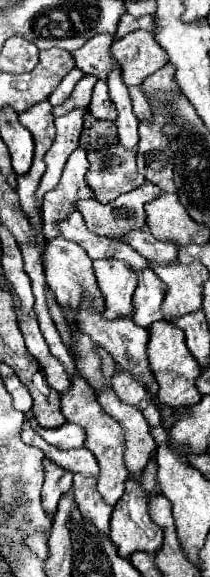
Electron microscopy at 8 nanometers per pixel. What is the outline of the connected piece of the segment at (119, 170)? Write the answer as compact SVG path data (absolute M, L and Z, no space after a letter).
M121 143L89 151L87 159L91 167L85 179L97 201L115 201L119 195L145 183L145 177L137 175L135 151L125 149Z

